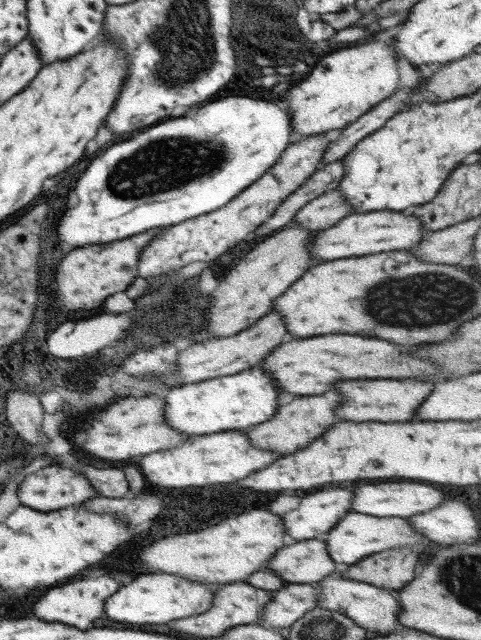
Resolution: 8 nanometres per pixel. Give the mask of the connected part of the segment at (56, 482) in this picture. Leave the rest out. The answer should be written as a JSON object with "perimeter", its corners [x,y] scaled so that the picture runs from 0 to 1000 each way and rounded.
{"perimeter":[[[100,728],[50,747],[37,759],[37,778],[46,791],[75,794],[79,800],[112,800],[166,788],[200,775],[200,763],[187,759],[166,738]]]}

